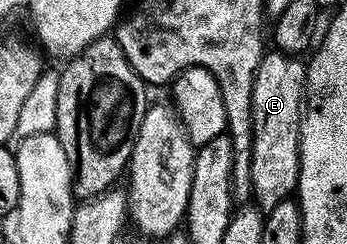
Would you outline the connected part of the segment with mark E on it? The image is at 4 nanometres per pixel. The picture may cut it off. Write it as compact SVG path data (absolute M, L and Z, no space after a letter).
M270 50L263 55L252 86L252 126L254 137L250 147L250 184L254 187L253 203L263 213L270 212L276 202L295 195L300 174L300 130L306 90L306 64L287 52Z

